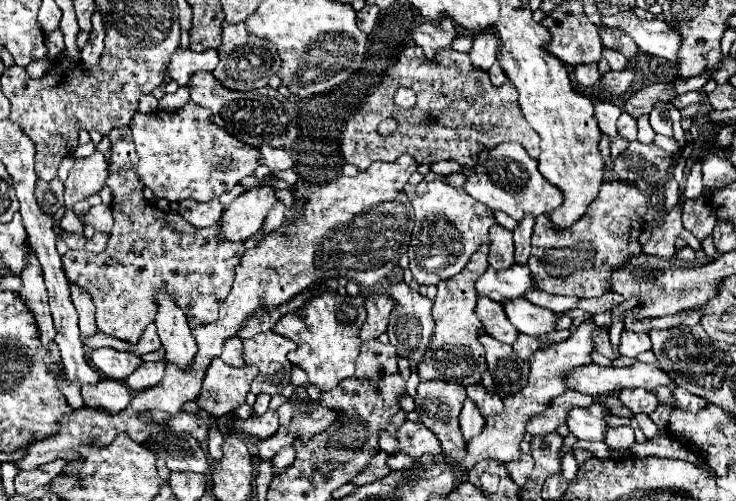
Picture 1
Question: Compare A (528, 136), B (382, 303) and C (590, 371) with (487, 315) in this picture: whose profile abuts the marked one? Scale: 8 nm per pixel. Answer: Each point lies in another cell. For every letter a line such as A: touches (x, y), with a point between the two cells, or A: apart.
A: apart
B: apart
C: apart

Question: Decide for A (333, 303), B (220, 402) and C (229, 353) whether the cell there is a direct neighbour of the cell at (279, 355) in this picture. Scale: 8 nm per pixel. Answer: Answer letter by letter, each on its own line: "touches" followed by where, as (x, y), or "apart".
A: touches (290, 339)
B: touches (256, 376)
C: touches (242, 352)

